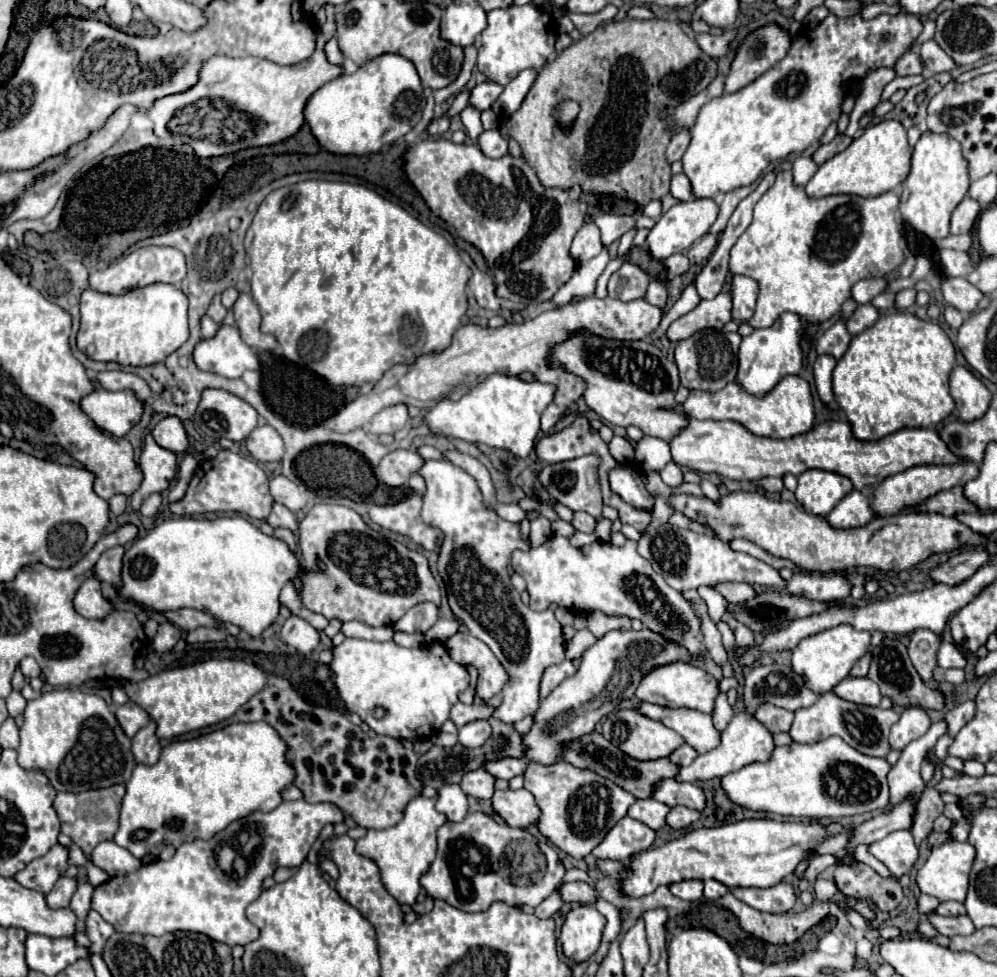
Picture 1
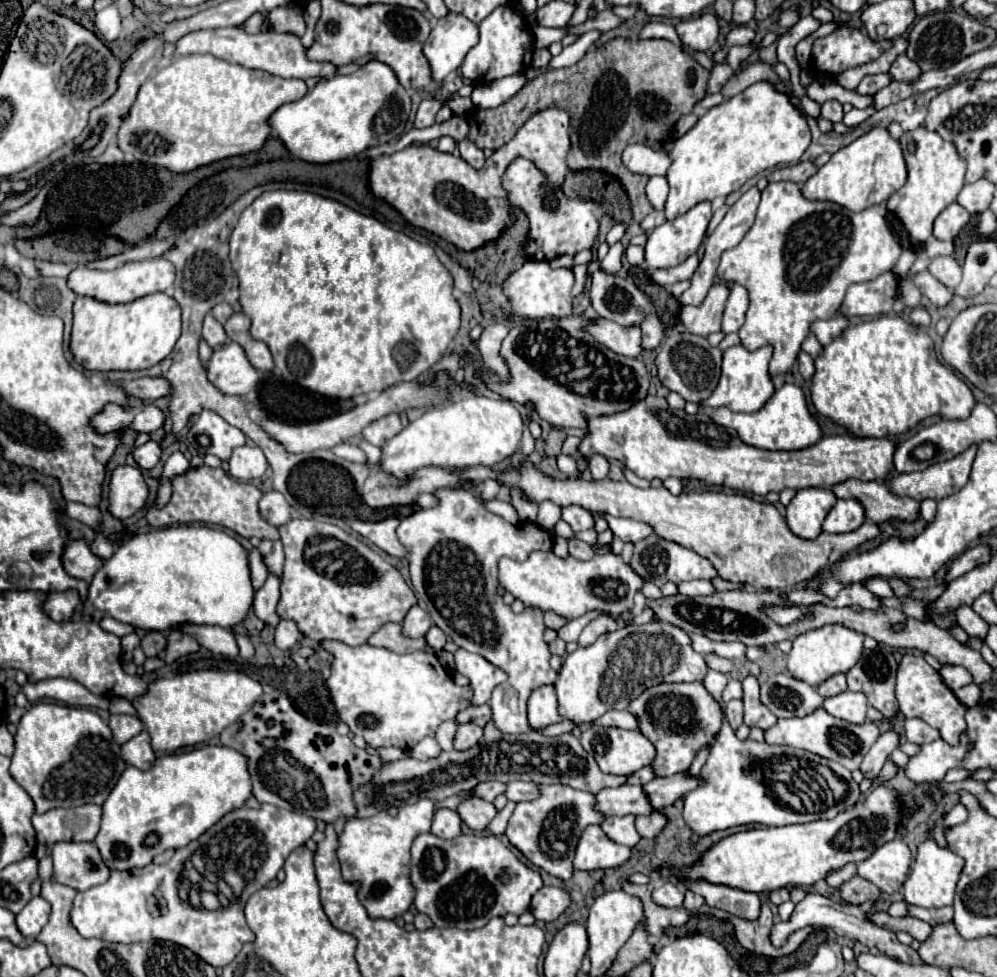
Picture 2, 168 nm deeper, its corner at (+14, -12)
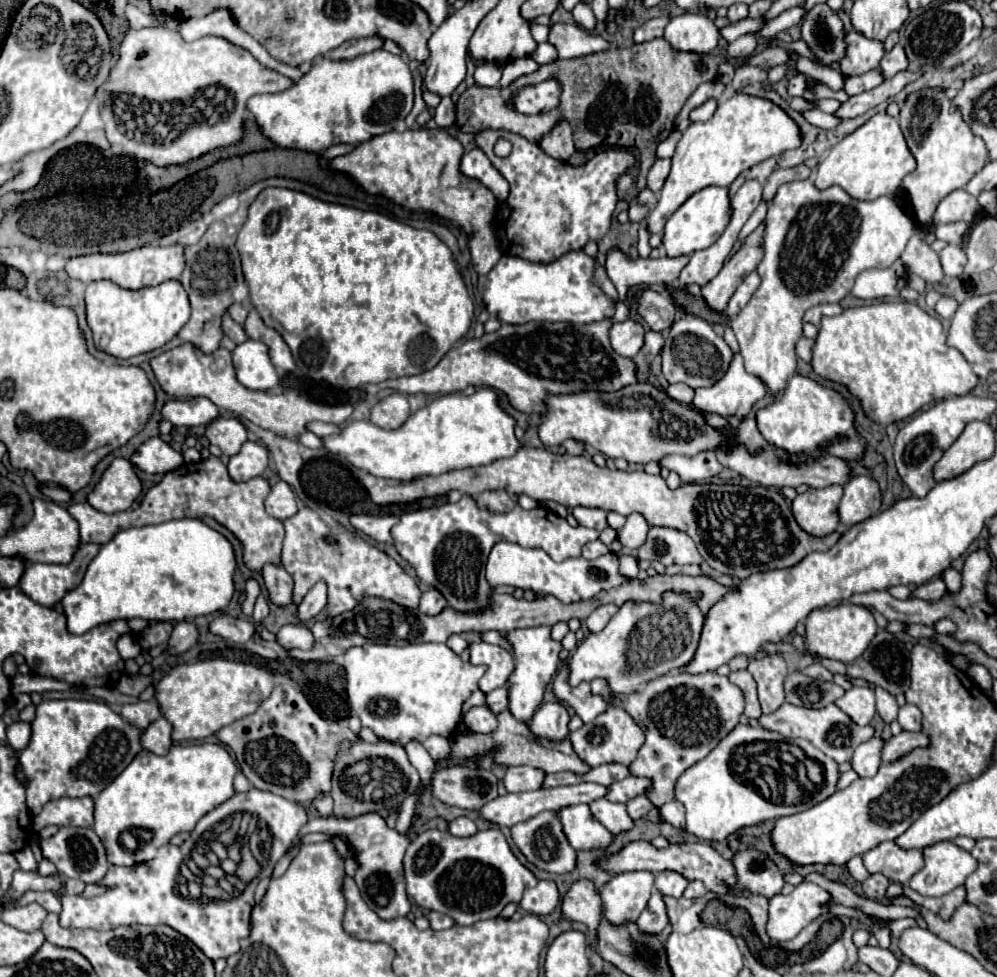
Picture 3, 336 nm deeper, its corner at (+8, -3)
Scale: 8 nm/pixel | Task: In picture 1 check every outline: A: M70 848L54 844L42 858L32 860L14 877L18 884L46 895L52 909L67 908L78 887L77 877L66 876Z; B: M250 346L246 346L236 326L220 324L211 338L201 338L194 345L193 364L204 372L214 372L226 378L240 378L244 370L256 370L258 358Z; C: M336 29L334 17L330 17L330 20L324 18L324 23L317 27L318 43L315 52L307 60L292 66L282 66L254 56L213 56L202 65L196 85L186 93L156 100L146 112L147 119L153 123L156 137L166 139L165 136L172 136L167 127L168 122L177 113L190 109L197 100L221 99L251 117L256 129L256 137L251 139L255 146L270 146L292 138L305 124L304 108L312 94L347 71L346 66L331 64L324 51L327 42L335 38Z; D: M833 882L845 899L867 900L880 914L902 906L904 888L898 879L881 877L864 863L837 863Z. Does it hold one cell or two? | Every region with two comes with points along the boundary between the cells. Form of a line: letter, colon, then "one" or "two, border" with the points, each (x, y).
A: two, border (65, 875), (62, 875), (53, 884), (51, 890), (45, 894)
B: one
C: one
D: one

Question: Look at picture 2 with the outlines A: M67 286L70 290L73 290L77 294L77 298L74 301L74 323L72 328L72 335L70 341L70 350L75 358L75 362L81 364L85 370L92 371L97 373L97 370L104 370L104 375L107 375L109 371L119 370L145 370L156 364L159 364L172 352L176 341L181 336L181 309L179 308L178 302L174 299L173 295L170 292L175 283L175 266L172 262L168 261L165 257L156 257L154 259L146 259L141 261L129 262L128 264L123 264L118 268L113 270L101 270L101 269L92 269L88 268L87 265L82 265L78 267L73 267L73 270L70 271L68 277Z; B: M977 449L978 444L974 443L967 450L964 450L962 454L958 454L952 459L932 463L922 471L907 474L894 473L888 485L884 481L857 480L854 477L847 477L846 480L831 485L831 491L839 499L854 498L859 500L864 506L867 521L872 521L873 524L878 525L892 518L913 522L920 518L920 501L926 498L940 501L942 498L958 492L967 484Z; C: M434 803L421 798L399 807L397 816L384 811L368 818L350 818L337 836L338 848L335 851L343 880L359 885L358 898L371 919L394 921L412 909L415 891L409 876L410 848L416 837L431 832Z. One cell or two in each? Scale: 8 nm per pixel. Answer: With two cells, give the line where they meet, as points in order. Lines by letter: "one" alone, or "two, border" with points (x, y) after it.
A: two, border (167, 292), (156, 291), (129, 302), (118, 303), (108, 303), (89, 295), (77, 296)
B: two, border (888, 484), (888, 487), (895, 493), (906, 495), (919, 502)
C: one

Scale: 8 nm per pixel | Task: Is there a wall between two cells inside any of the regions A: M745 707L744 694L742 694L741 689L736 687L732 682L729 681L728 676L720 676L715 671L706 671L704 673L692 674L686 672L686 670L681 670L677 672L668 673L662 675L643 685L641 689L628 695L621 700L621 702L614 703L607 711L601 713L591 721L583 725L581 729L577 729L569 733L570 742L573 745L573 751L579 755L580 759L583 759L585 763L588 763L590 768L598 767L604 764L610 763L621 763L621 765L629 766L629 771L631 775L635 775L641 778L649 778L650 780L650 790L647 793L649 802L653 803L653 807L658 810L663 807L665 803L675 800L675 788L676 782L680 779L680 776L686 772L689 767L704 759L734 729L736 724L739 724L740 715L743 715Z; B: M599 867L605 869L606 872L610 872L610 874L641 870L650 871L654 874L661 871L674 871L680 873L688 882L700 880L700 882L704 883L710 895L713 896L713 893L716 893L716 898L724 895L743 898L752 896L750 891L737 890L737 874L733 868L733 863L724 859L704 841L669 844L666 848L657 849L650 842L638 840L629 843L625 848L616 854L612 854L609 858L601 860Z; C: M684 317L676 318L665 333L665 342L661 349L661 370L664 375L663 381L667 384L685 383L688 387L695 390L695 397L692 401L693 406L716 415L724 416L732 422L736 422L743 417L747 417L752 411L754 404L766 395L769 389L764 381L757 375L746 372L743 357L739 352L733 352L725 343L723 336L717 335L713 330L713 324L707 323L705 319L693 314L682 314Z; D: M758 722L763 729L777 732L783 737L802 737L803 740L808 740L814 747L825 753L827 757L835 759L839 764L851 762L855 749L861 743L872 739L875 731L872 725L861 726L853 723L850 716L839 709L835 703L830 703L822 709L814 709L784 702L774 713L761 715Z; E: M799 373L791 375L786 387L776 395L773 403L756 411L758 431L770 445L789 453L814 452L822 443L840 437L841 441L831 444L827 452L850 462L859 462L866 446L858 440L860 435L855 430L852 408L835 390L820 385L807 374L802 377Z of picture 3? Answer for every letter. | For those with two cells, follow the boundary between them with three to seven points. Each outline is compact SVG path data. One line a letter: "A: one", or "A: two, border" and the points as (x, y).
A: two, border (621, 702), (623, 708), (644, 733), (644, 742), (629, 766)
B: one
C: two, border (733, 352), (728, 368), (718, 380), (708, 387), (694, 389)
D: one
E: one

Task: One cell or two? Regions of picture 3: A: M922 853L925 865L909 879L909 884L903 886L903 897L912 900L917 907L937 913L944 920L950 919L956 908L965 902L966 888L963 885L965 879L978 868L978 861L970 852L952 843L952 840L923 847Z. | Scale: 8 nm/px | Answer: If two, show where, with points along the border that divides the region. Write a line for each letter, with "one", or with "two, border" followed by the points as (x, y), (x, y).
A: two, border (908, 886), (924, 896), (939, 896), (957, 886), (962, 886)

